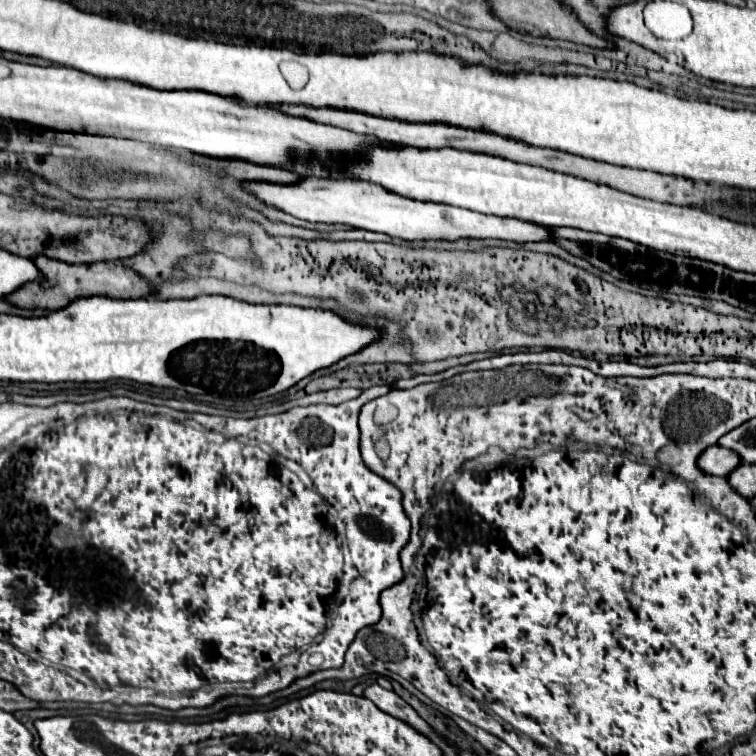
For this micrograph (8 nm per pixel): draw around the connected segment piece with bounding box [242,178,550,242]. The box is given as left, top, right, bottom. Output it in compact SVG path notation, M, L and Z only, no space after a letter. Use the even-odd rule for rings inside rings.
M300 178L294 184L276 184L264 180L242 182L242 188L264 202L266 206L278 208L286 214L292 214L308 222L326 222L326 224L346 224L352 228L384 232L402 240L458 240L458 238L502 238L514 242L540 242L550 240L546 228L516 220L486 216L466 208L436 204L436 202L418 202L398 194L392 194L376 184L360 180L334 180L334 178Z

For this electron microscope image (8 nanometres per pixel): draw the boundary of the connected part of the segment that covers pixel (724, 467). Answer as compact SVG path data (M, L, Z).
M720 444L706 448L698 458L700 470L714 476L728 476L738 464L740 464L740 456L728 448L722 448Z

